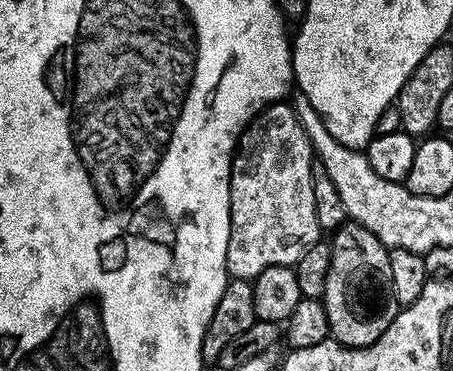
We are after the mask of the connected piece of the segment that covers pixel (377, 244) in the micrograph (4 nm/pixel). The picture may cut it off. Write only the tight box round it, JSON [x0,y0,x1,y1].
[323,221,401,347]

